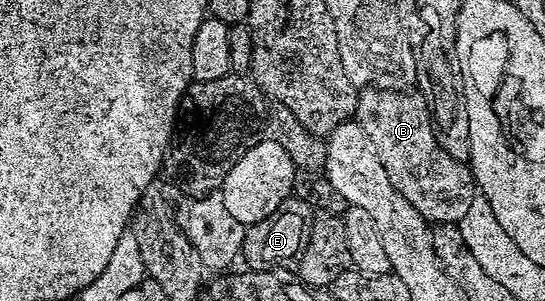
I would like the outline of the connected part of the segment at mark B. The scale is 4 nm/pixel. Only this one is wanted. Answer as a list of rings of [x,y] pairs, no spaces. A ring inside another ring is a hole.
[[[362,88],[357,98],[357,114],[355,117],[358,124],[367,130],[367,138],[379,154],[379,162],[383,162],[383,170],[387,170],[387,178],[391,178],[391,186],[419,210],[419,214],[430,225],[456,224],[458,225],[471,210],[471,202],[479,195],[479,189],[473,179],[473,173],[468,163],[451,158],[443,146],[439,146],[438,134],[433,127],[433,114],[429,110],[429,102],[420,91],[406,90],[394,92],[387,88]]]

